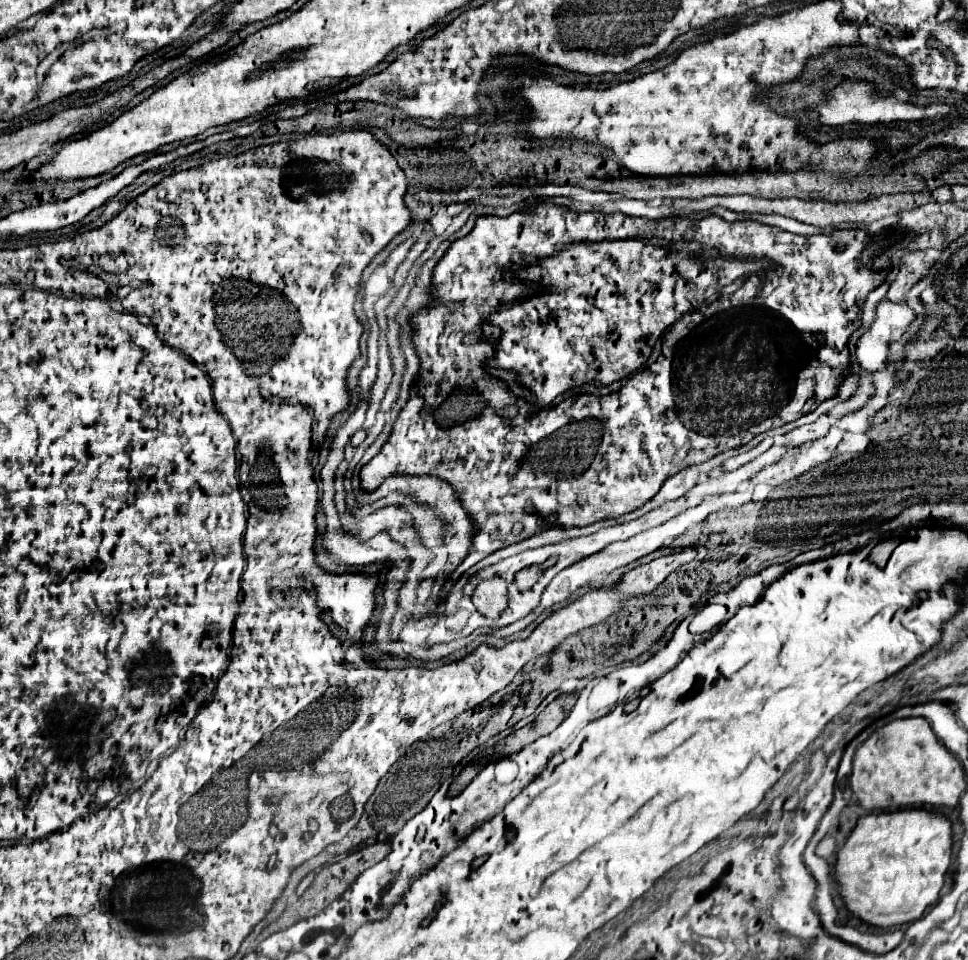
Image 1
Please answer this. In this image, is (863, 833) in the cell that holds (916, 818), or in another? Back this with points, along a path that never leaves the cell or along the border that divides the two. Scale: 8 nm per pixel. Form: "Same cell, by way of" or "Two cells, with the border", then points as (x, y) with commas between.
Same cell, by way of (890, 828)

